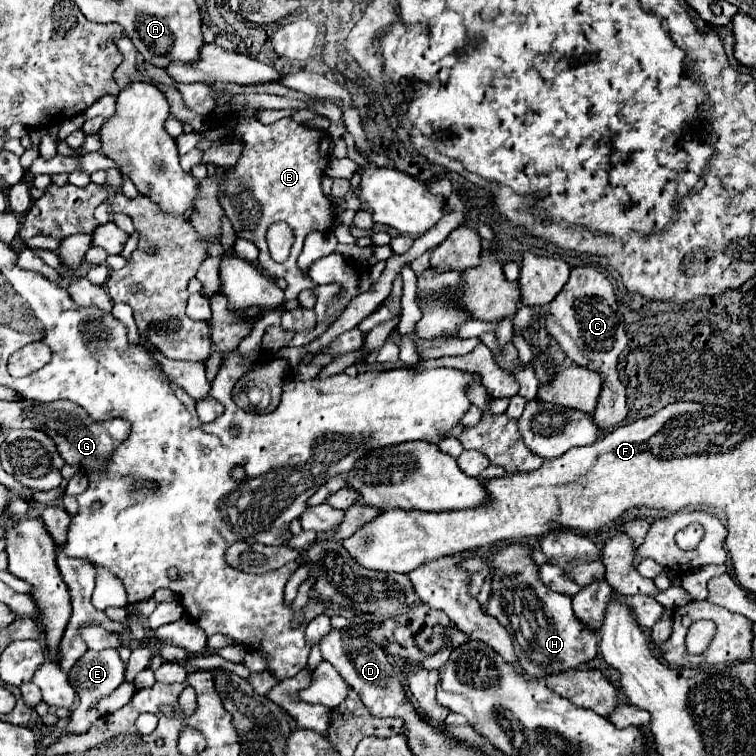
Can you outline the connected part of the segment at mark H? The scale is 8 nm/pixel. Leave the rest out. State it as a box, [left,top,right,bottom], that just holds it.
[486,543,598,677]

